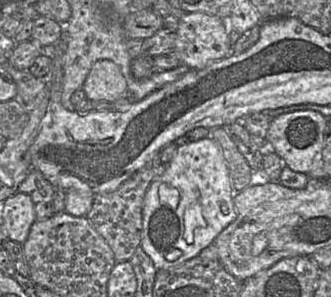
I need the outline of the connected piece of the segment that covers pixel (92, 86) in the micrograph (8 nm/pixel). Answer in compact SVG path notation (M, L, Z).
M111 60L96 61L82 86L91 101L113 103L127 90L127 81L120 67Z

